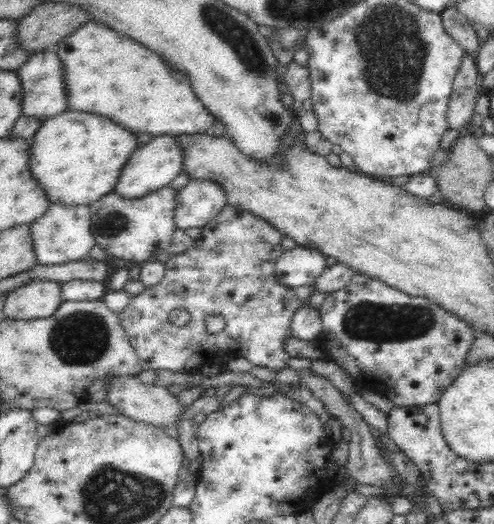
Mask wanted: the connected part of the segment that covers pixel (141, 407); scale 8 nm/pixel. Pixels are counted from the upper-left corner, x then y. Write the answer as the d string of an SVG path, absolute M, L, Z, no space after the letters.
M108 376L108 384L105 392L105 401L109 402L118 413L128 418L153 424L160 428L176 426L178 414L184 410L184 406L178 402L175 395L168 392L162 385L143 384L138 376Z

